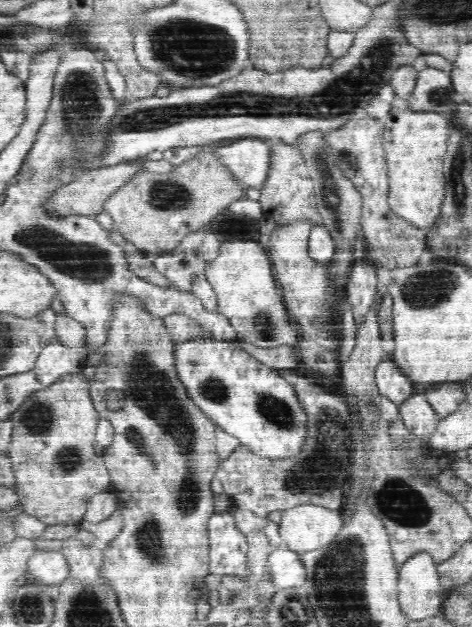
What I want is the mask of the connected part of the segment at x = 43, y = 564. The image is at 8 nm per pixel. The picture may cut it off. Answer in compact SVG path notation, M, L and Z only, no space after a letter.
M34 549L26 560L28 574L34 576L36 582L46 588L58 585L66 578L66 559L58 550Z

